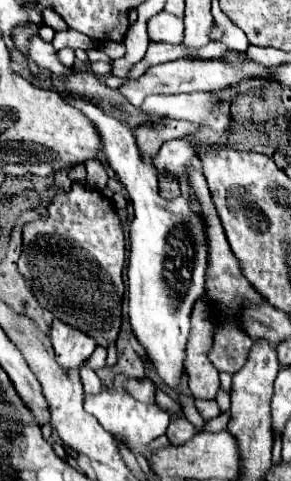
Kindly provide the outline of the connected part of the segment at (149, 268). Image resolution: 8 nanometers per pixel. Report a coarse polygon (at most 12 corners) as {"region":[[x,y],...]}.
{"region":[[83,99],[133,203],[129,319],[177,389],[203,295],[195,195],[163,199],[135,135]]}

